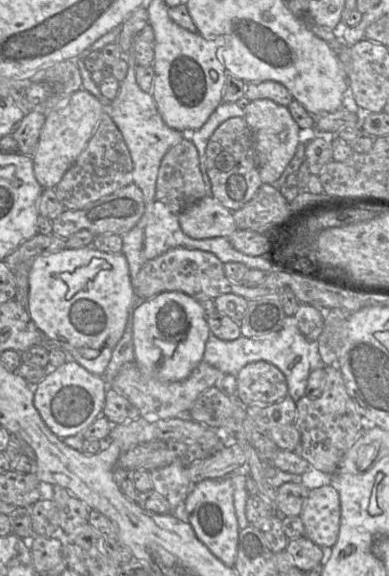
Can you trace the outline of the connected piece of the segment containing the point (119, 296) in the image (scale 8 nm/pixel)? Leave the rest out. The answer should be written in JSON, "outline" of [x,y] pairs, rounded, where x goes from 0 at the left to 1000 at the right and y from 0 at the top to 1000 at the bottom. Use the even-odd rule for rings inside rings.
{"outline":[[[237,425],[201,432],[183,432],[172,429],[139,441],[95,444],[77,455],[72,542],[80,554],[123,590],[154,602],[167,611],[167,615],[180,615],[188,625],[193,625],[203,634],[208,634],[213,639],[242,651],[265,655],[285,623],[290,606],[296,604],[321,575],[334,536],[342,531],[347,538],[352,528],[355,524],[347,524],[347,505],[337,491],[329,457],[314,439],[267,439],[244,432]]]}

